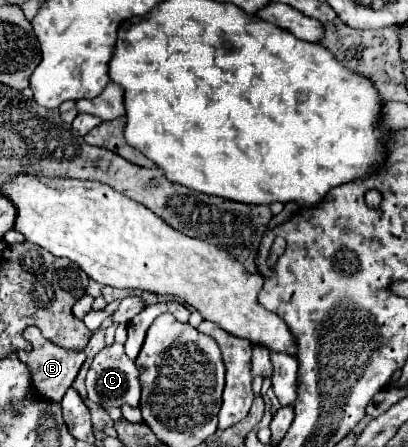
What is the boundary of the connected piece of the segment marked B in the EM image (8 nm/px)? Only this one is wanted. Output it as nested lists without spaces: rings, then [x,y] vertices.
[[[26,328],[26,330],[24,330],[24,338],[30,340],[34,348],[32,348],[30,352],[24,352],[24,350],[22,350],[18,356],[30,366],[32,384],[34,384],[36,392],[38,392],[40,396],[48,398],[48,400],[60,402],[62,396],[64,396],[64,392],[72,386],[72,382],[74,382],[74,378],[76,378],[76,374],[78,374],[78,370],[80,370],[80,366],[82,366],[82,362],[86,360],[86,352],[84,352],[84,350],[76,352],[76,350],[60,348],[58,344],[52,344],[50,340],[46,340],[46,338],[40,334],[38,328]]]

